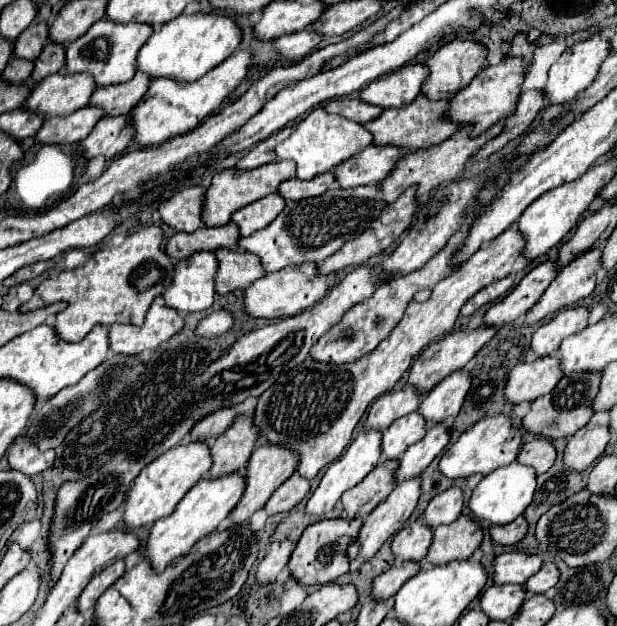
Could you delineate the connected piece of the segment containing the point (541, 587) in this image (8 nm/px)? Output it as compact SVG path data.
M545 563L541 567L541 571L537 571L531 579L527 579L525 587L527 587L527 593L529 595L539 595L539 593L545 593L549 591L559 579L559 569L553 565L553 563Z

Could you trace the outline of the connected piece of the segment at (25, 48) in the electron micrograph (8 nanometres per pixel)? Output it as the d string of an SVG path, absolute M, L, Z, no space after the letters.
M33 23L29 25L13 45L13 55L19 59L35 61L47 41L47 25L45 23Z

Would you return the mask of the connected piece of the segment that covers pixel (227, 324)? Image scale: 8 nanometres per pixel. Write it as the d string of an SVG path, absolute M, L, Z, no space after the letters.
M219 309L213 311L209 317L203 317L195 329L195 337L205 337L205 339L217 339L223 333L231 331L235 325L233 313L229 309Z

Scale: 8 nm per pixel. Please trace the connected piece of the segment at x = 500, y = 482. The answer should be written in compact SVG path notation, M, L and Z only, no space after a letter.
M511 463L495 471L495 475L487 475L487 479L479 481L479 485L471 493L469 509L477 521L489 521L491 525L507 525L527 509L527 505L533 501L533 493L535 493L535 471L527 465Z

